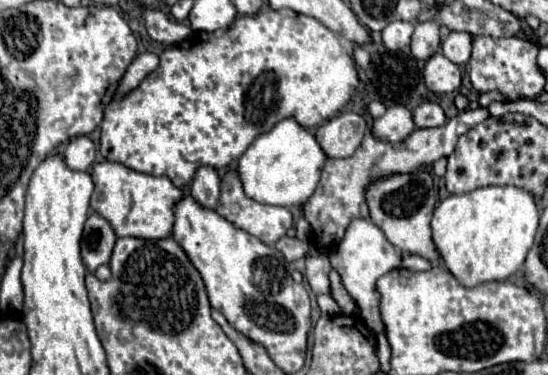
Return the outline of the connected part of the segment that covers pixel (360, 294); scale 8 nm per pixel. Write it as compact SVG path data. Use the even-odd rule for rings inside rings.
M353 220L353 224L349 224L347 234L341 240L341 244L329 254L329 260L331 260L331 266L339 272L347 292L355 298L355 302L361 310L361 318L371 320L369 328L375 334L385 334L385 326L381 322L381 312L379 312L381 294L377 292L375 284L383 274L401 266L401 256L397 256L397 250L389 244L389 240L381 232L381 228L377 228L371 220Z

